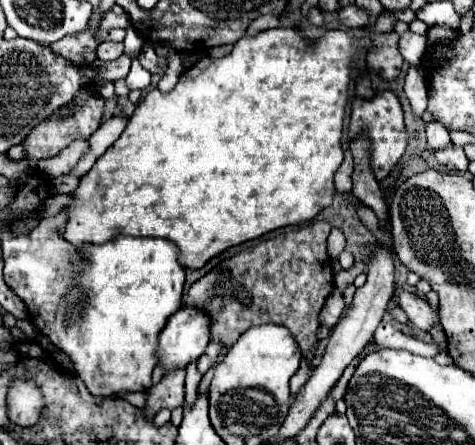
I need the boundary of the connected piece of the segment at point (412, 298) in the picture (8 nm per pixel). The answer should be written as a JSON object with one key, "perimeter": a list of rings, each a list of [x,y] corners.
{"perimeter":[[[397,287],[397,293],[399,293],[399,295],[397,295],[399,307],[403,307],[403,311],[407,313],[409,321],[411,321],[417,329],[421,329],[421,331],[425,331],[425,333],[429,333],[433,327],[439,327],[439,329],[441,329],[439,311],[433,309],[425,299],[421,299],[421,297],[417,297],[417,295],[401,289],[401,287]]]}

